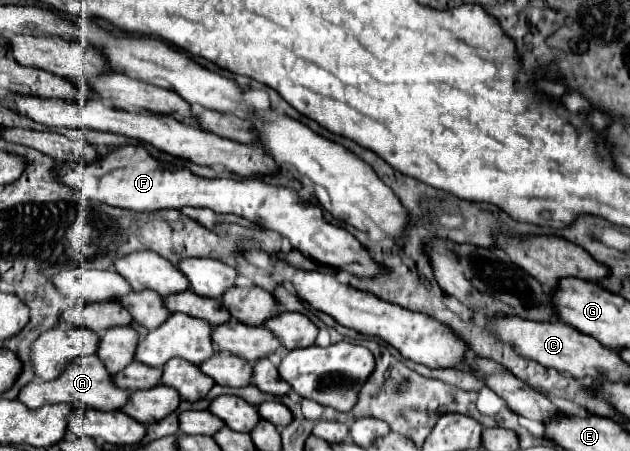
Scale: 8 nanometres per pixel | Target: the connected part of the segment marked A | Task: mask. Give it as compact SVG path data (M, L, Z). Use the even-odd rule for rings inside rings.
M81 356L75 358L55 380L43 382L33 380L21 388L17 400L21 400L27 408L41 408L45 404L85 404L95 410L119 410L127 402L127 390L117 388L111 382L111 374L105 370L103 362L97 356Z

